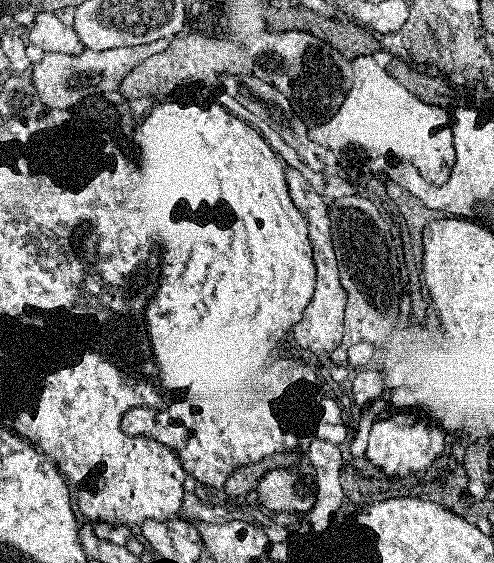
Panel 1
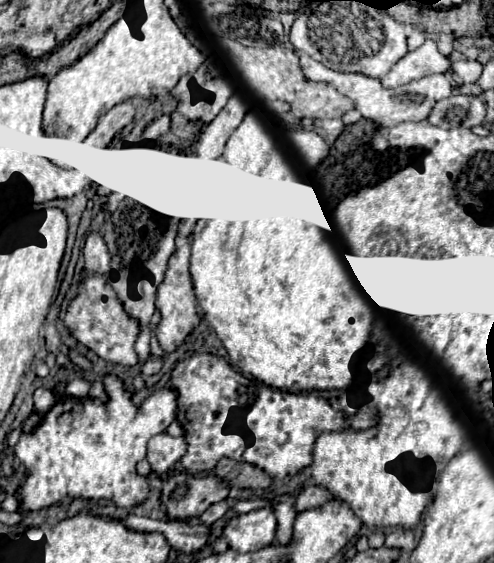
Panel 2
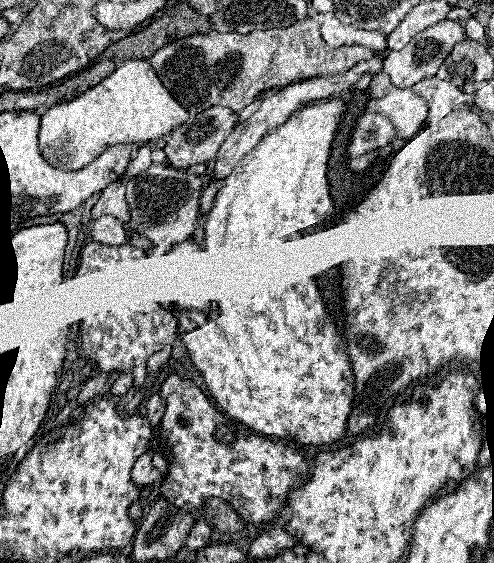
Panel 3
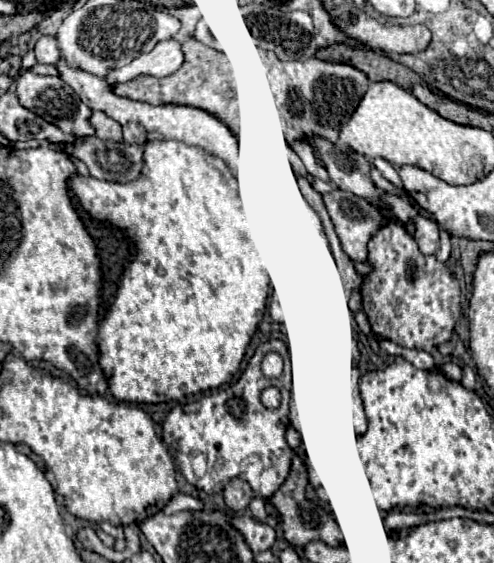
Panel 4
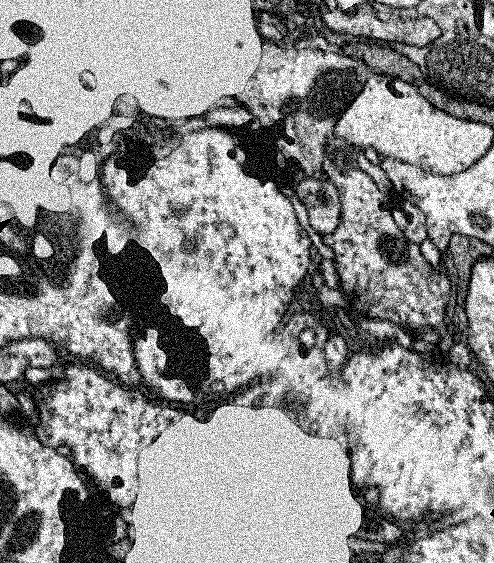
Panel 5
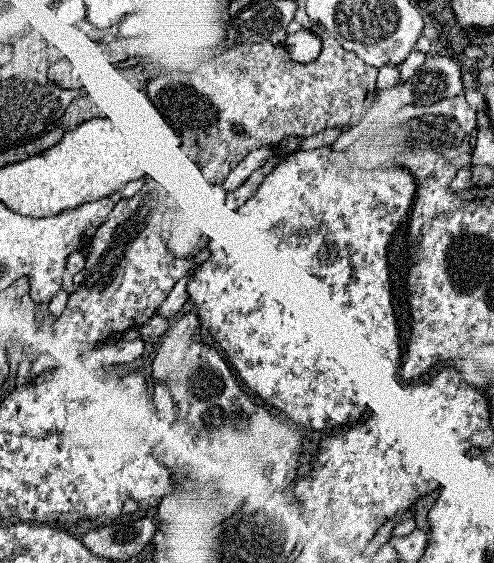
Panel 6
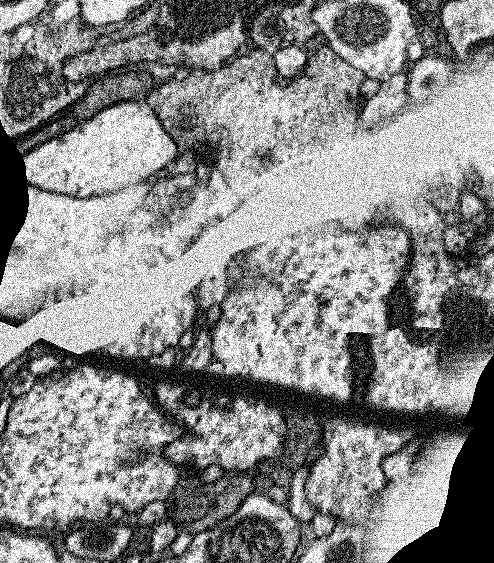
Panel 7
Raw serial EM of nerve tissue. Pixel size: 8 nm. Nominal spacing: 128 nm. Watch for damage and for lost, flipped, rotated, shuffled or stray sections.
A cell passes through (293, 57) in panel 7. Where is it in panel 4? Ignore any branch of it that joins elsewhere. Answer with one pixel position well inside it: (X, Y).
(166, 59)

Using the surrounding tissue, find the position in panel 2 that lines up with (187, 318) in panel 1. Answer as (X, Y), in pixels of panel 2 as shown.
(314, 313)

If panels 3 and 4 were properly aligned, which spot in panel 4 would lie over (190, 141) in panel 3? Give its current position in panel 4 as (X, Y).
(337, 158)

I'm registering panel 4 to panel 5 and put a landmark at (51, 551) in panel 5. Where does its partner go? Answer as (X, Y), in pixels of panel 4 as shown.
(16, 554)

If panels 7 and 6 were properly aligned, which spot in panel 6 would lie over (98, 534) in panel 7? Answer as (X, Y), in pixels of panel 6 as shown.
(109, 535)

